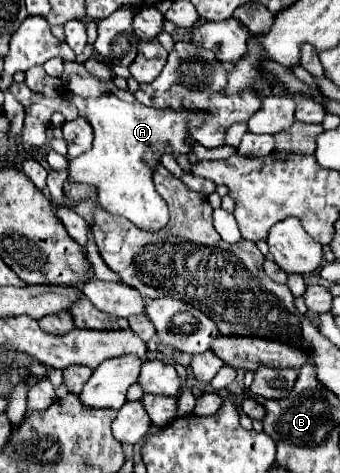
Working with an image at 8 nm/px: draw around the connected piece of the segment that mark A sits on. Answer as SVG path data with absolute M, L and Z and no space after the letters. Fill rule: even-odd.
M100 97L86 103L86 121L94 129L94 147L68 165L68 181L96 187L98 203L110 215L126 217L140 229L160 231L168 225L168 205L154 187L154 171L162 155L190 155L194 137L190 127L200 127L210 117L204 109L164 107L154 109L138 101L126 103L118 97Z

